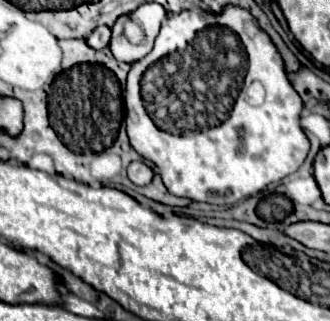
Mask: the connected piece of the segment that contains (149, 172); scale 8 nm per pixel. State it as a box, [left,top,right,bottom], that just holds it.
[129,161,153,185]

